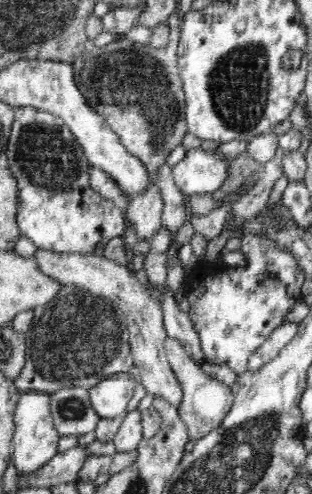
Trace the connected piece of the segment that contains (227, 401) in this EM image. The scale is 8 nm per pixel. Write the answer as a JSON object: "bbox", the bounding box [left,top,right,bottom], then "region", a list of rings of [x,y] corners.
{"bbox":[164,336,234,441],"region":[[[168,336],[164,346],[167,352],[166,358],[177,377],[177,382],[180,382],[181,385],[182,399],[177,406],[179,416],[186,424],[188,440],[199,441],[205,434],[217,429],[217,426],[224,421],[225,416],[229,414],[234,398],[232,388],[215,377],[207,375],[205,370],[201,369],[201,365],[189,357],[176,339]]]}

